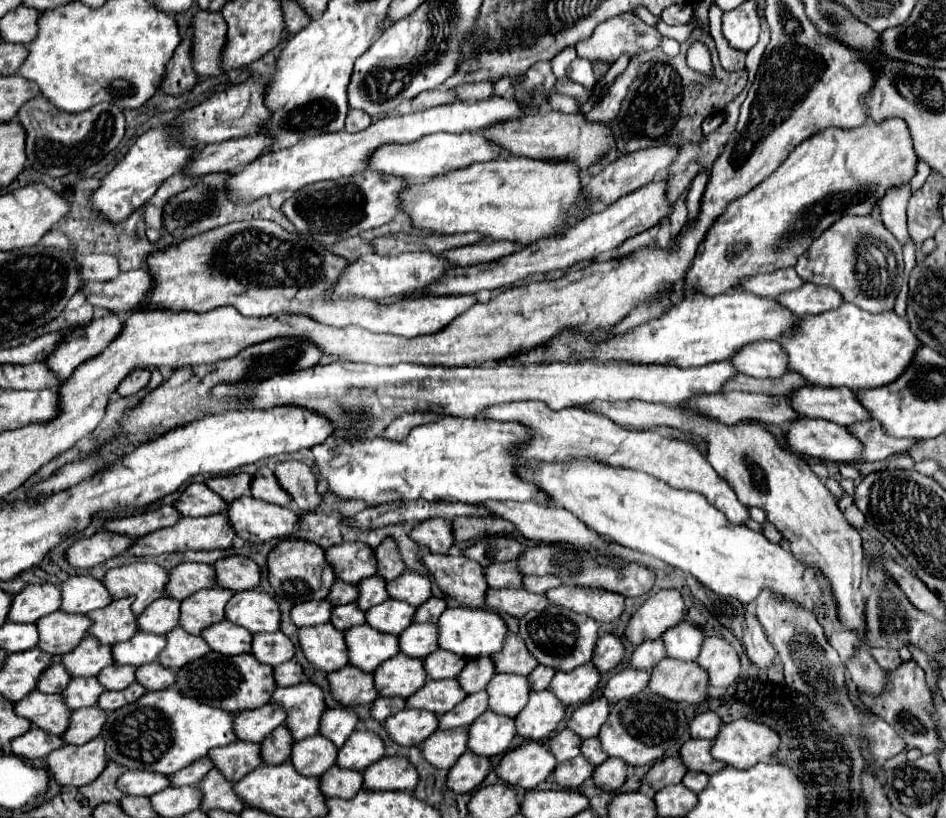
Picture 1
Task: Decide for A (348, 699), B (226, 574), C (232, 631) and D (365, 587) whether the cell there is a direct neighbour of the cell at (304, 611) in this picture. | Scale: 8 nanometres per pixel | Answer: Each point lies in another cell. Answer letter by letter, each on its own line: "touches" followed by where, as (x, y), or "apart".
A: apart
B: apart
C: apart
D: apart

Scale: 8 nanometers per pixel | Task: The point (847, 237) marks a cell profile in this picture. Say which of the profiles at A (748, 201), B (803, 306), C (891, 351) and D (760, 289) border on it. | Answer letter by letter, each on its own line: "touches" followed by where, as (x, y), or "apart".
A: touches (827, 228)
B: touches (828, 286)
C: touches (867, 310)
D: touches (799, 275)

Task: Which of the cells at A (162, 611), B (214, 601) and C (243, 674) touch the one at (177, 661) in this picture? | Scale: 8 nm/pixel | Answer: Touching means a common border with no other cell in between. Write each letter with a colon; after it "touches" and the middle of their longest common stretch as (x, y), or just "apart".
A: touches (170, 630)
B: touches (187, 632)
C: touches (194, 659)

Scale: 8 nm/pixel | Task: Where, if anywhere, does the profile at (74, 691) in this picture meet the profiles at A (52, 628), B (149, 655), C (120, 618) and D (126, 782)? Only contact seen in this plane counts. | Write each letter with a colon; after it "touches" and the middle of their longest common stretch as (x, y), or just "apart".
A: apart
B: apart
C: apart
D: apart

